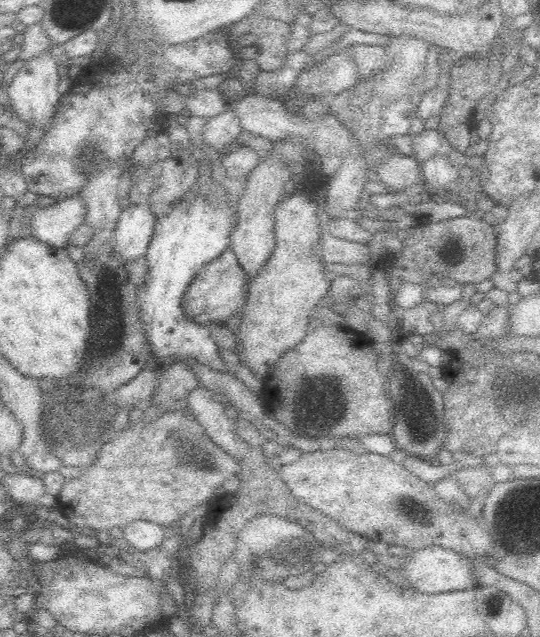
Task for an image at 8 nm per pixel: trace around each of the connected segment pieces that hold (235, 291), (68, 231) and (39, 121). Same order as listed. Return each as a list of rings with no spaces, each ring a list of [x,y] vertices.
[[[228,247],[218,258],[205,265],[184,291],[182,298],[184,314],[200,324],[216,324],[233,318],[246,302],[248,281],[249,278],[237,262],[234,251]]]
[[[79,195],[38,208],[25,218],[20,234],[36,237],[53,247],[67,248],[70,236],[84,228],[85,203]]]
[[[50,52],[46,54],[38,54],[28,60],[23,61],[23,66],[14,75],[12,82],[6,84],[1,98],[10,105],[26,125],[29,127],[40,127],[44,132],[48,131],[55,110],[63,95],[58,91],[60,84],[60,74],[58,73],[59,59],[52,56]]]

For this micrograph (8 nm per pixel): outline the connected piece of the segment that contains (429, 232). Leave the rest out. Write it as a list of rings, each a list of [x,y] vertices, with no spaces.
[[[459,216],[448,220],[420,224],[408,230],[404,240],[404,254],[388,260],[382,271],[386,274],[390,290],[394,292],[402,283],[421,284],[430,276],[451,278],[460,284],[475,285],[486,281],[498,271],[496,263],[497,230],[484,220]]]

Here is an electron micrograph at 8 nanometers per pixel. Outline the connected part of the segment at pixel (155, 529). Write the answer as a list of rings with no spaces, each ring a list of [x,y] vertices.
[[[132,520],[126,528],[122,528],[125,538],[129,544],[127,549],[145,551],[155,548],[164,538],[164,530],[168,526],[156,524],[156,522],[148,522],[148,520]]]

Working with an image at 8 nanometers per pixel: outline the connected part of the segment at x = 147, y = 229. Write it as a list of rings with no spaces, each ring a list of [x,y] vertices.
[[[125,204],[112,238],[112,253],[120,255],[125,262],[145,256],[154,234],[155,218],[146,204]]]

